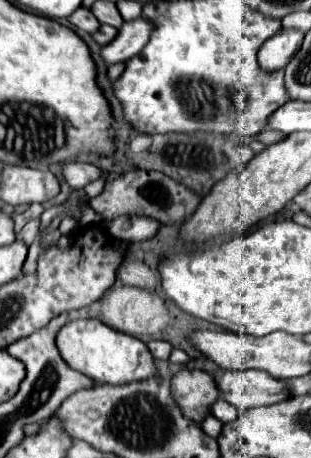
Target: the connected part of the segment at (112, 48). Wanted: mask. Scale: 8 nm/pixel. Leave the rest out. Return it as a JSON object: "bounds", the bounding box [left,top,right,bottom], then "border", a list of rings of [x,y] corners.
{"bounds":[101,18,151,64],"border":[[[137,18],[133,22],[123,22],[117,38],[111,44],[103,46],[103,52],[101,52],[103,60],[107,64],[127,62],[131,56],[143,50],[143,44],[147,44],[149,36],[151,36],[151,20]]]}

